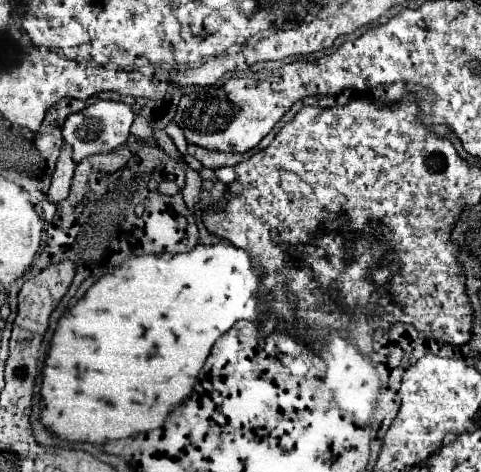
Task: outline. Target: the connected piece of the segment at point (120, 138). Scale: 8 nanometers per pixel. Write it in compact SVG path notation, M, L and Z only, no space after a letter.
M98 100L84 110L70 114L64 122L64 142L74 148L74 162L84 160L92 154L108 154L122 146L130 136L130 126L134 122L134 112L128 104L112 102L112 100Z

